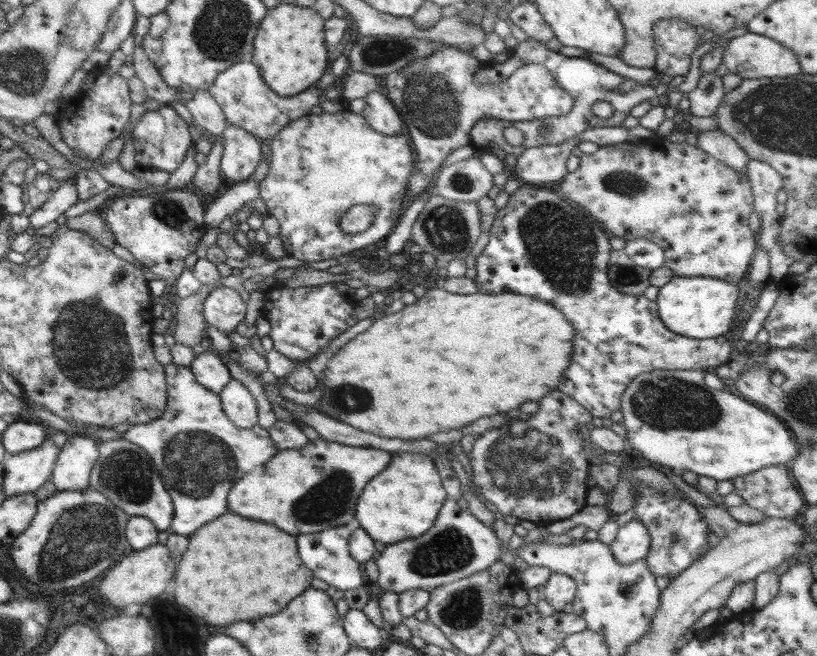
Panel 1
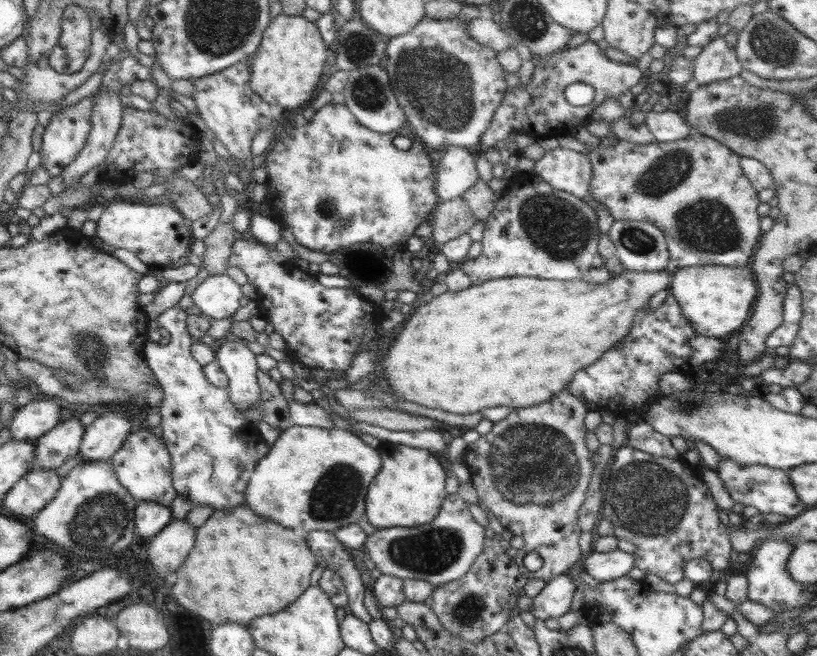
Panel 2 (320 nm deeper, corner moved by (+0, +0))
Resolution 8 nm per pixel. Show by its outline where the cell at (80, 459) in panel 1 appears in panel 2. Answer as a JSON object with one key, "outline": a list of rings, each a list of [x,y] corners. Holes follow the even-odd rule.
{"outline":[[[105,412],[86,427],[79,455],[86,461],[106,461],[110,463],[114,453],[120,450],[130,436],[132,422],[120,412]]]}

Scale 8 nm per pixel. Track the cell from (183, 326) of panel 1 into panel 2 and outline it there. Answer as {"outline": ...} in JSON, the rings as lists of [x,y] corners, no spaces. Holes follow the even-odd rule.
{"outline":[[[218,223],[207,237],[203,238],[206,257],[202,260],[208,276],[222,276],[229,268],[228,257],[234,250],[234,227],[229,223]]]}

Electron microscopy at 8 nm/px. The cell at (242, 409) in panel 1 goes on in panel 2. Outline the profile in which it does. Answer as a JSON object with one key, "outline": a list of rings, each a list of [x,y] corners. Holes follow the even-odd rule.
{"outline":[[[234,338],[221,345],[215,346],[214,348],[215,358],[229,380],[227,390],[232,404],[241,413],[244,413],[248,409],[252,409],[251,406],[258,399],[261,399],[260,369],[257,365],[257,355],[254,354],[242,340]]]}

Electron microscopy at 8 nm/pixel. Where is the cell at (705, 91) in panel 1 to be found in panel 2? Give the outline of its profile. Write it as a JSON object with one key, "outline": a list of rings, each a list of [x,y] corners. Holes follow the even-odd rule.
{"outline":[[[717,34],[698,56],[692,60],[693,77],[696,85],[707,85],[730,77],[742,70],[735,50],[728,46],[724,36]]]}

